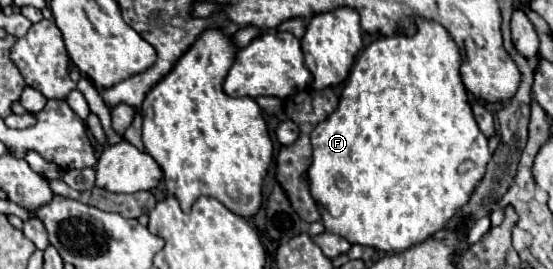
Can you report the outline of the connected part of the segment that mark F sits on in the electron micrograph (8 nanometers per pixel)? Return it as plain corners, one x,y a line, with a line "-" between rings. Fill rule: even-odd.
414,17
414,23
416,23
416,33
412,37
404,35
404,33
398,33
392,37
382,37
382,39
376,39
372,45
368,45
358,55
358,59
346,79
346,87
342,91
338,109
326,121
316,125
316,129
312,131
312,145
316,145
316,147
312,153
312,165
308,169
310,193
318,203
326,231
336,233
350,243
368,245
368,247
374,247
374,249
380,249
386,253
406,251
408,247
418,245
418,243
426,241
428,237
432,237
436,231
444,229
450,223
450,219
468,203
472,191
482,181
482,177
486,173
486,165
492,157
488,151
488,139
482,135
482,131
476,125
476,119
472,115
472,105
468,101
468,93
466,93
462,77
460,77
462,53
460,53
458,45
454,43
452,35
440,23
418,19
418,17

